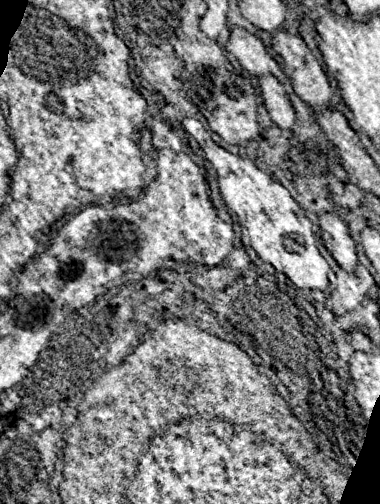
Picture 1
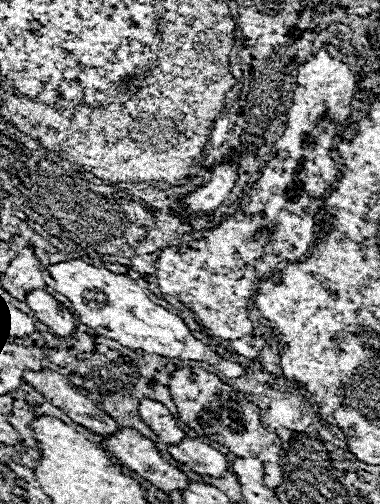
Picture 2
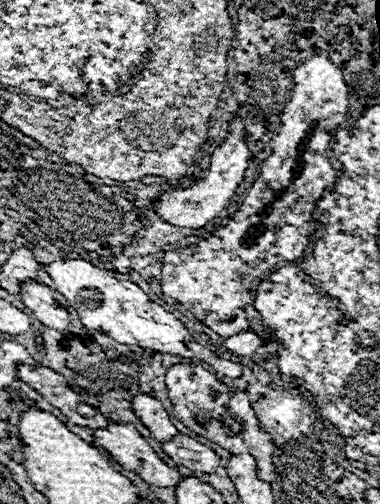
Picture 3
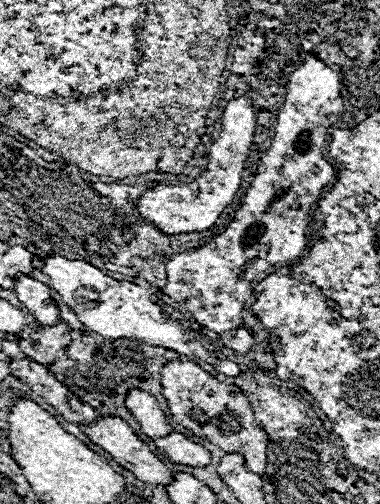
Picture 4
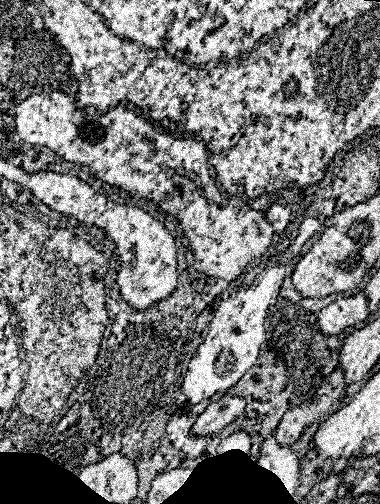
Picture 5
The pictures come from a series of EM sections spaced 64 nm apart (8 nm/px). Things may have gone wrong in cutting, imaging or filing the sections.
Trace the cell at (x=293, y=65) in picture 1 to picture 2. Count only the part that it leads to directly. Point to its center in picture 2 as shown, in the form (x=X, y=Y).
(x=137, y=452)

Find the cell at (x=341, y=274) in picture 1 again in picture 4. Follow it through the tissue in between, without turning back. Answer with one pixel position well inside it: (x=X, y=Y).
(x=18, y=261)

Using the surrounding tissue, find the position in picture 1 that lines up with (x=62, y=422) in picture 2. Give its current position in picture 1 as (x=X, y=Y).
(x=371, y=141)

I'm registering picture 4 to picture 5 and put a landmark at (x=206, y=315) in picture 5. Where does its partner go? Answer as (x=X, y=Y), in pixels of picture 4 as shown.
(x=129, y=273)

